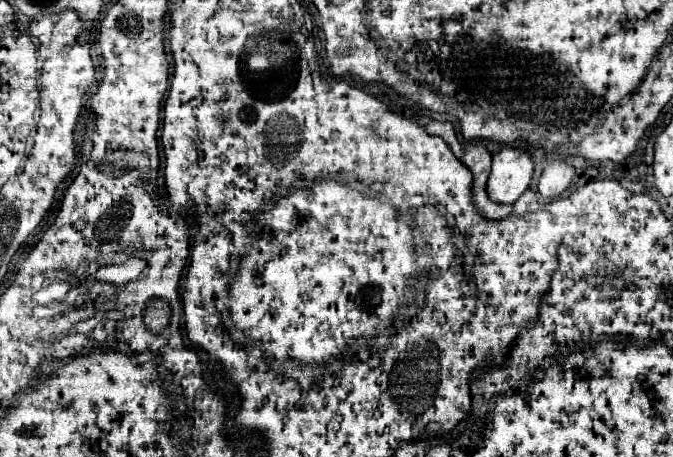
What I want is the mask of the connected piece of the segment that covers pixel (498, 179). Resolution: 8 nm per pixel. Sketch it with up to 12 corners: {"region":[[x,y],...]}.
{"region":[[503,146],[487,182],[491,200],[513,204],[529,188],[533,158]]}

